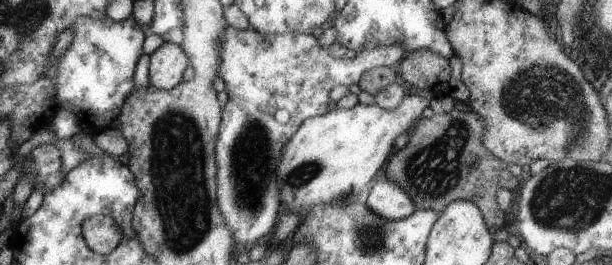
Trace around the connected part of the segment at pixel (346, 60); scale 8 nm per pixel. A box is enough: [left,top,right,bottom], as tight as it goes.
[216,28,405,248]

